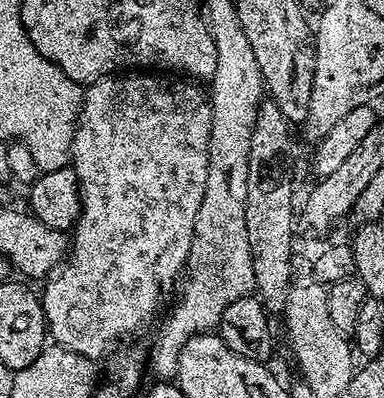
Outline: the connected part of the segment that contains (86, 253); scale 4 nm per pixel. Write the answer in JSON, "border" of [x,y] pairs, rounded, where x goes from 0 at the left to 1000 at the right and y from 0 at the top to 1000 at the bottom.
{"border":[[[302,183],[271,188],[219,226],[216,269],[206,276],[206,312],[195,317],[180,402],[182,417],[195,425],[195,445],[206,455],[206,548],[195,553],[190,588],[180,601],[180,656],[156,661],[122,693],[109,714],[112,731],[107,729],[107,759],[112,791],[122,799],[122,827],[130,849],[151,869],[216,892],[224,902],[255,907],[268,889],[276,894],[292,879],[286,872],[297,862],[310,862],[328,842],[367,829],[411,786],[414,769],[424,761],[424,739],[453,716],[456,698],[461,698],[461,711],[469,693],[479,688],[492,626],[503,616],[513,525],[523,525],[523,495],[534,485],[534,435],[544,425],[549,251],[534,236],[531,221],[526,229],[518,219],[526,216],[497,204],[479,204],[466,193],[427,193],[414,183]]]}

